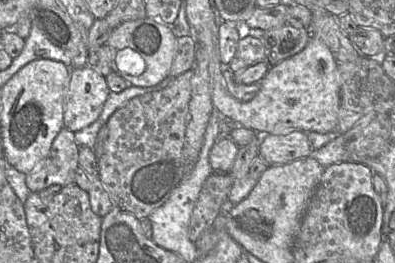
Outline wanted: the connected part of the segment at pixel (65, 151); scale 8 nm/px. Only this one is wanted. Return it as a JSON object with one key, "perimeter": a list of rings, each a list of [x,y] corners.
{"perimeter":[[[63,128],[45,159],[35,170],[26,174],[26,186],[30,192],[42,191],[52,185],[73,184],[75,171],[79,167],[79,148],[74,132]]]}

